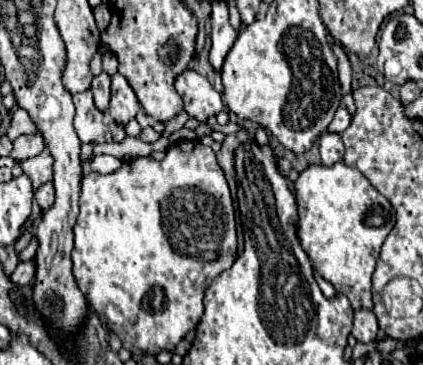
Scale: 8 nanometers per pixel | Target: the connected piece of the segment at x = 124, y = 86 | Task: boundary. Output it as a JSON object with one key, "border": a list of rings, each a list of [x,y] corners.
{"border":[[[115,73],[113,75],[113,83],[111,83],[111,105],[109,105],[109,113],[115,119],[115,123],[127,125],[137,111],[141,109],[133,89],[129,87],[127,79],[123,79],[123,75]]]}

